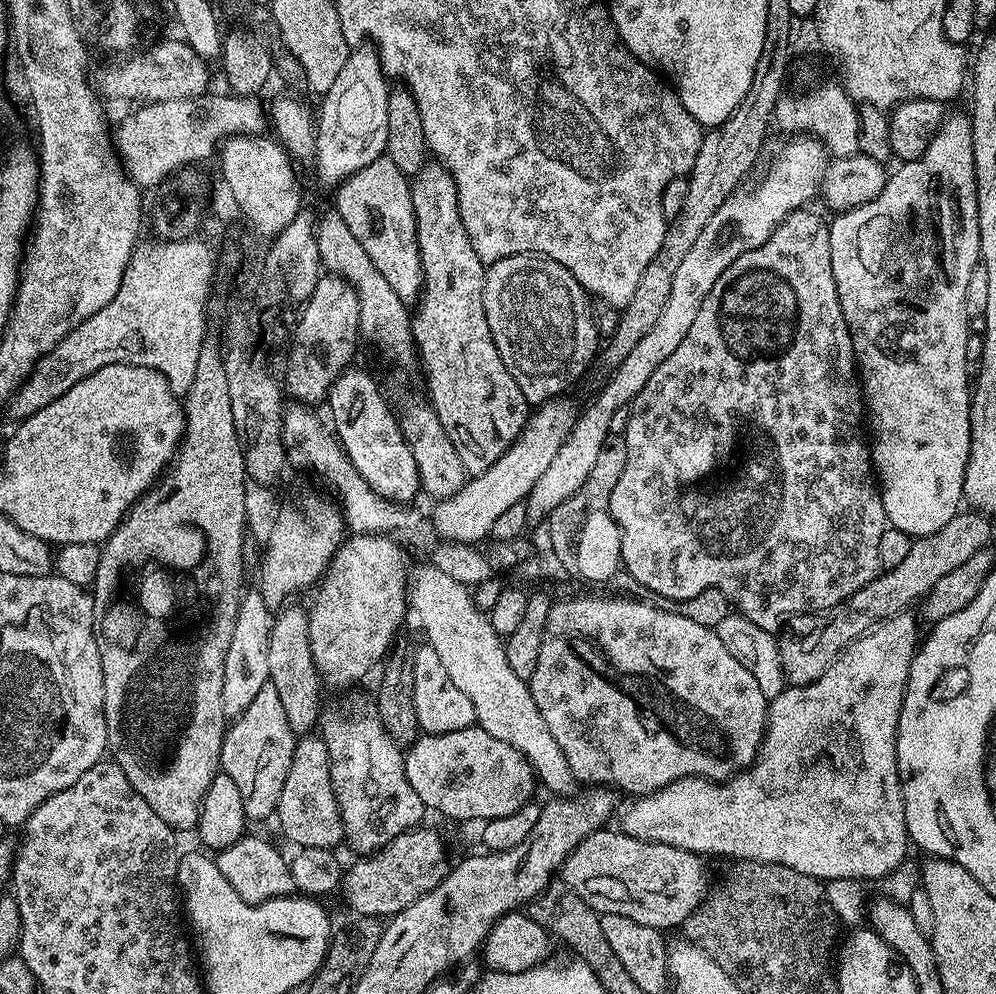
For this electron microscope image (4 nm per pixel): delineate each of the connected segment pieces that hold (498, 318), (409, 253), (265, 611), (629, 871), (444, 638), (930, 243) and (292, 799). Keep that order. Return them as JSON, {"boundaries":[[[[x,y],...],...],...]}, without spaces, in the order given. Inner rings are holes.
{"boundaries":[[[[529,254],[511,256],[487,265],[484,274],[484,305],[490,334],[506,370],[518,382],[529,405],[539,406],[559,397],[588,367],[593,367],[601,347],[600,332],[592,317],[592,304],[588,291],[562,266],[544,256]]],[[[385,154],[344,181],[335,189],[334,196],[334,210],[342,214],[342,222],[346,222],[354,238],[362,242],[362,250],[370,254],[370,262],[378,266],[378,274],[390,282],[394,294],[398,294],[404,304],[415,305],[422,295],[424,267],[420,264],[409,177],[404,176]]],[[[259,590],[245,591],[236,611],[234,634],[230,634],[230,650],[226,650],[226,662],[222,670],[222,706],[228,718],[240,716],[254,702],[258,690],[269,684],[268,630],[272,616]]],[[[623,830],[608,831],[590,834],[570,853],[562,869],[564,883],[582,898],[582,902],[586,902],[586,906],[603,915],[622,914],[622,918],[630,918],[630,922],[638,922],[647,928],[679,929],[710,891],[705,857],[674,846],[639,840],[626,835]]],[[[429,562],[422,563],[421,568],[413,567],[410,572],[410,608],[420,619],[424,627],[423,639],[434,646],[438,658],[446,665],[446,671],[454,681],[454,686],[470,698],[474,705],[476,724],[486,734],[510,742],[530,762],[536,772],[536,779],[552,791],[552,794],[568,794],[577,787],[578,781],[572,772],[562,746],[554,742],[554,734],[542,722],[538,706],[532,697],[529,681],[518,678],[510,670],[506,659],[504,640],[494,630],[487,615],[480,610],[473,600],[469,585],[454,582],[447,574],[442,574]]],[[[960,112],[945,115],[942,126],[926,146],[917,160],[905,160],[896,173],[889,175],[885,188],[872,201],[866,201],[856,208],[841,211],[831,217],[830,230],[830,270],[834,270],[834,286],[838,286],[838,302],[846,318],[846,326],[852,335],[852,345],[856,351],[858,375],[862,385],[862,395],[866,405],[866,420],[870,425],[870,451],[872,466],[878,477],[878,487],[884,519],[891,527],[902,530],[907,536],[919,538],[929,536],[956,513],[961,511],[964,498],[964,475],[970,454],[970,368],[968,372],[968,325],[970,319],[966,310],[966,292],[971,275],[980,264],[980,227],[978,226],[978,198],[976,197],[976,167],[972,149],[972,121]]],[[[304,734],[297,739],[290,774],[286,774],[286,782],[282,786],[282,796],[278,798],[274,820],[280,823],[281,834],[290,843],[296,844],[297,849],[335,849],[336,843],[344,840],[344,827],[340,821],[338,802],[331,786],[327,746],[319,735]]]]}

